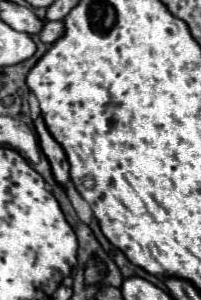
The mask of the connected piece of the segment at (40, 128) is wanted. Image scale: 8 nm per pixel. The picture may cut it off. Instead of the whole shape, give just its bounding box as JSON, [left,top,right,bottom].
[34,118,70,188]

